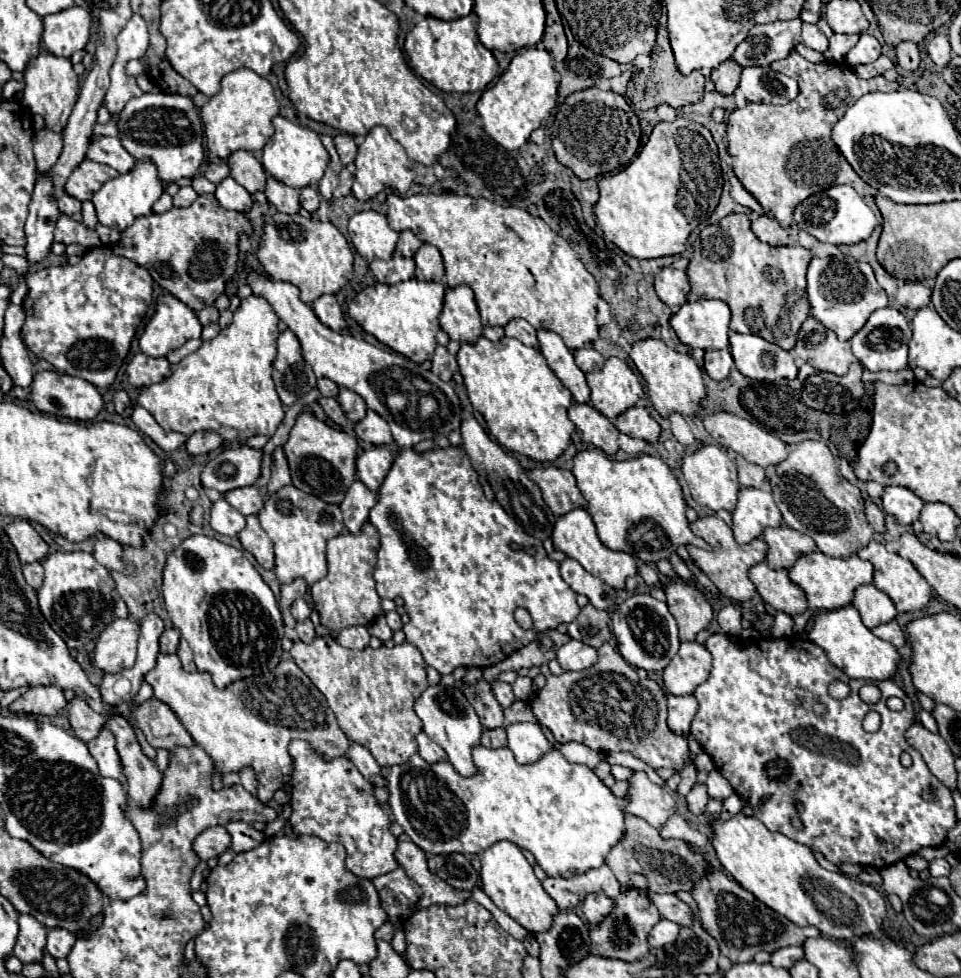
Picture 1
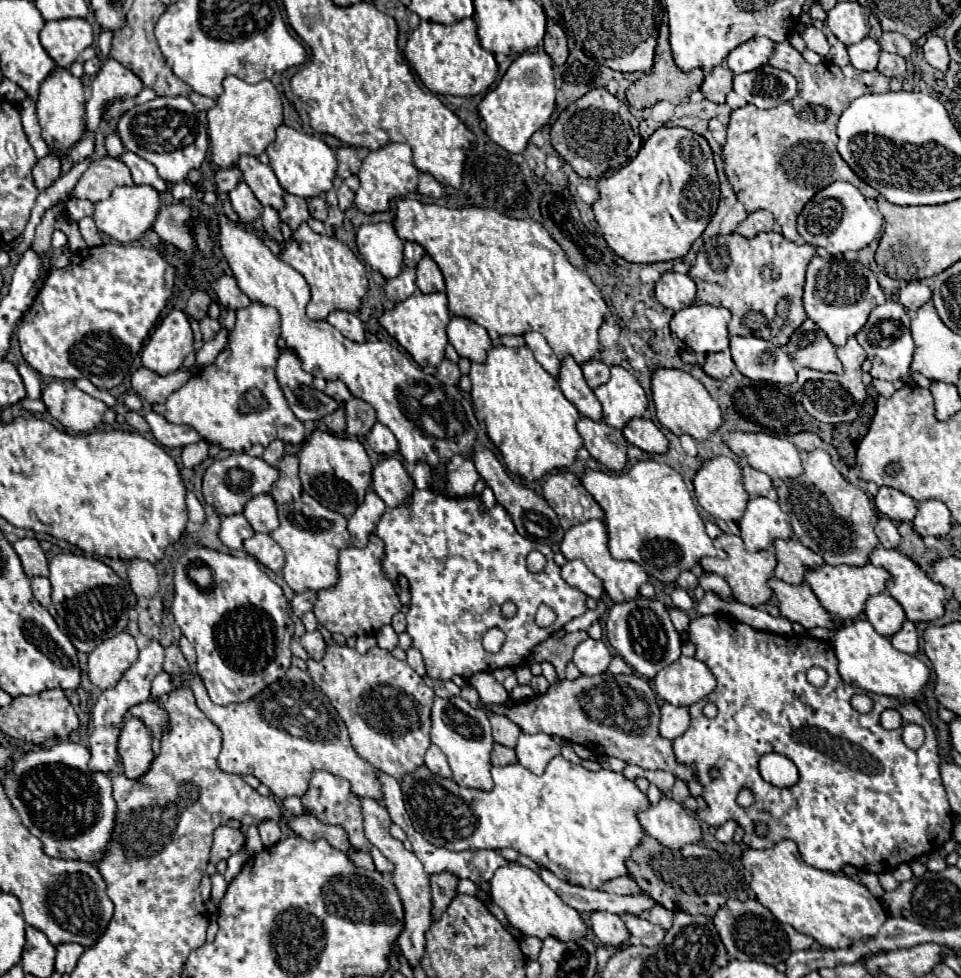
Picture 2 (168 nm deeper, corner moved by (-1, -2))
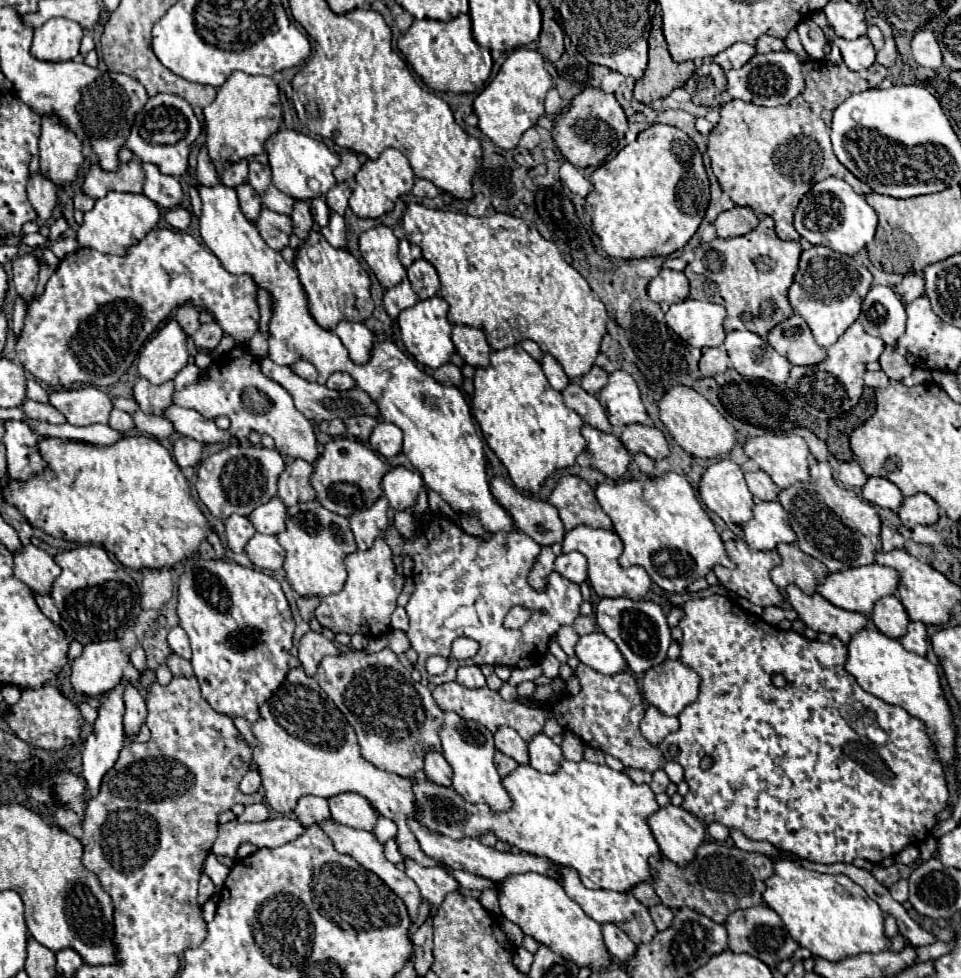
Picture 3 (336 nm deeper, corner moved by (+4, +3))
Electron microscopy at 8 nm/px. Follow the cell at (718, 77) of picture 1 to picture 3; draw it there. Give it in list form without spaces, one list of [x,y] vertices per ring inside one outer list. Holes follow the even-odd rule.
[[[707,60],[691,74],[691,78],[685,82],[683,88],[691,94],[693,104],[719,106],[725,84],[727,84],[727,78],[725,78],[723,68],[711,60]]]

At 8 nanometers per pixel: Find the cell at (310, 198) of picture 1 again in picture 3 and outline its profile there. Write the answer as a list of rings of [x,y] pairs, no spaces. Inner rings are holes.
[[[315,198],[315,200],[311,200],[311,214],[313,214],[315,222],[323,228],[323,226],[327,226],[327,222],[329,222],[331,210],[329,210],[329,206],[325,204],[323,198]]]

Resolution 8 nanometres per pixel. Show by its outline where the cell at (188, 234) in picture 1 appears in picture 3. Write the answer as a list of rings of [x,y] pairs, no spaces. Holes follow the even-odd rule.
[[[191,304],[181,306],[177,310],[177,314],[175,314],[175,320],[179,322],[179,326],[181,326],[183,332],[185,330],[197,330],[201,326],[199,324],[199,310],[195,306],[191,306]]]

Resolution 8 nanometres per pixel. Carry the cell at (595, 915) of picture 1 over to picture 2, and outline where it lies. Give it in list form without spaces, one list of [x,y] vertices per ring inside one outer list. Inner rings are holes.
[[[592,911],[590,917],[590,929],[594,935],[608,947],[618,947],[624,941],[628,941],[628,929],[624,927],[624,921],[608,911]]]

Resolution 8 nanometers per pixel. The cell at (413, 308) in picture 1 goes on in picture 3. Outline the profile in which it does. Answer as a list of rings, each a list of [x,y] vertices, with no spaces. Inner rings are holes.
[[[433,296],[429,300],[419,300],[415,306],[403,310],[397,318],[401,328],[401,340],[407,352],[423,366],[439,368],[443,366],[443,362],[449,362],[451,354],[455,352],[455,346],[451,342],[451,324],[447,322],[447,310],[449,304],[441,296]]]

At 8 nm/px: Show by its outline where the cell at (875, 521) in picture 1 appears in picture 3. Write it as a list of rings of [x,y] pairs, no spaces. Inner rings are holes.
[[[889,526],[881,528],[881,538],[883,538],[883,550],[885,552],[891,552],[895,548],[903,548],[903,544],[905,544],[905,538],[899,532],[891,530]]]

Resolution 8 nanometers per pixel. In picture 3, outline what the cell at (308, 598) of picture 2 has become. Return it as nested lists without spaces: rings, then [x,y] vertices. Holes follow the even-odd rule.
[[[311,596],[311,598],[299,598],[297,600],[297,606],[299,606],[299,612],[301,612],[301,618],[305,622],[309,622],[313,616],[315,616],[315,608],[319,606],[321,598],[319,596]]]

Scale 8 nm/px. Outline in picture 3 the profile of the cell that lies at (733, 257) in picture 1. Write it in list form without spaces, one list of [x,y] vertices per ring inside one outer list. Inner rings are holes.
[[[763,216],[759,226],[749,234],[725,240],[715,238],[695,250],[695,260],[683,270],[691,282],[689,298],[721,304],[727,310],[727,318],[723,322],[727,332],[749,330],[765,338],[773,326],[793,316],[787,290],[793,282],[801,250],[799,242],[777,238],[773,218]]]

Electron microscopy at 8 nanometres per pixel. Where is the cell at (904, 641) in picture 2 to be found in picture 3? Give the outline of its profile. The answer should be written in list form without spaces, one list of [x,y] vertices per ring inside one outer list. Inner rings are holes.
[[[911,622],[909,628],[907,628],[907,634],[899,642],[903,642],[905,650],[911,650],[919,656],[925,656],[927,648],[929,648],[929,644],[927,644],[929,642],[927,626],[923,622]]]

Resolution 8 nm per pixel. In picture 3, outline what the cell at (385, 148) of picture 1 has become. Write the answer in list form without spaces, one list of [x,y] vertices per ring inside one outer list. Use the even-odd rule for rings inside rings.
[[[387,148],[375,162],[367,160],[357,172],[355,180],[357,180],[357,188],[353,190],[353,196],[349,198],[349,208],[359,218],[379,218],[393,210],[399,196],[411,192],[415,176],[409,166],[409,160],[399,150]]]

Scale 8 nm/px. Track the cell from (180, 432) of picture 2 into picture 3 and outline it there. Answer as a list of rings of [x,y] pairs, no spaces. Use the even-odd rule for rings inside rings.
[[[171,406],[165,410],[165,418],[173,422],[179,434],[189,436],[201,444],[215,444],[215,442],[237,444],[239,442],[229,430],[219,430],[213,420],[203,418],[197,410],[191,410],[191,408]]]

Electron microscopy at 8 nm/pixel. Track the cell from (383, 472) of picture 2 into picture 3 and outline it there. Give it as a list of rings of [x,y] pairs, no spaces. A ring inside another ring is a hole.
[[[403,466],[391,468],[383,478],[383,492],[393,510],[413,508],[423,486],[425,484],[423,484],[421,474],[407,470]]]

